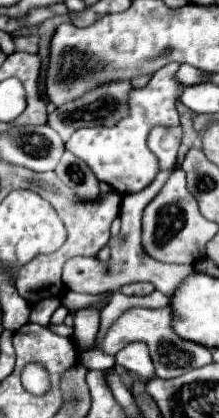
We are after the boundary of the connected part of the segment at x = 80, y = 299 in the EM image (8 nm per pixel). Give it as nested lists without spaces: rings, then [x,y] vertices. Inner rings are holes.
[[[67,291],[63,295],[61,303],[70,311],[86,306],[97,306],[105,297],[106,293],[107,292],[98,295],[91,295]]]

